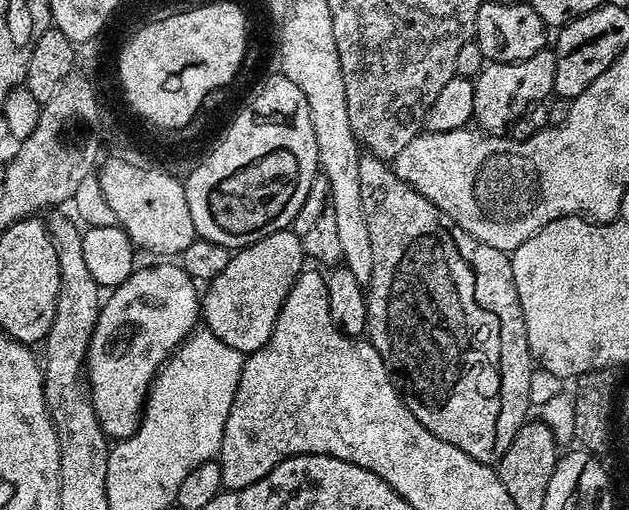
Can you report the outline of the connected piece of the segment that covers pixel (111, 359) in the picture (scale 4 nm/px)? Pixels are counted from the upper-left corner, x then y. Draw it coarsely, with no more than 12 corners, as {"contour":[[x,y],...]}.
{"contour":[[138,268],[104,298],[85,360],[110,439],[137,432],[198,328],[198,282]]}

